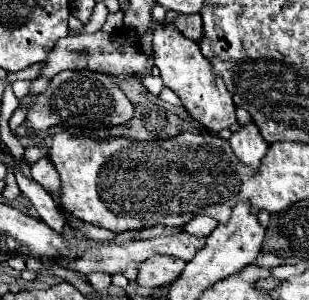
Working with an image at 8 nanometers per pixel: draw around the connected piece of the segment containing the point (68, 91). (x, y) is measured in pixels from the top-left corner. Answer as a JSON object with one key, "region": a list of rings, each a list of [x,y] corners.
{"region":[[[61,71],[49,81],[49,87],[41,95],[29,93],[19,99],[19,107],[29,111],[27,121],[33,129],[47,131],[61,123],[65,129],[75,131],[75,135],[85,137],[95,137],[109,127],[117,127],[133,119],[133,105],[115,79],[95,71]]]}

